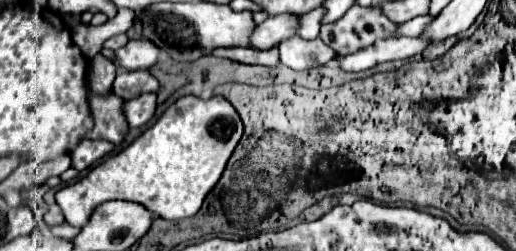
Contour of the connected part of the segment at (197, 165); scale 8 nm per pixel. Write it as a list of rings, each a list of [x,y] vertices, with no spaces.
[[[183,96],[125,150],[95,166],[75,184],[61,188],[55,200],[67,224],[75,228],[83,228],[91,212],[107,200],[137,202],[153,216],[171,222],[195,216],[205,196],[221,178],[241,134],[241,118],[223,96],[213,96],[209,100]]]

